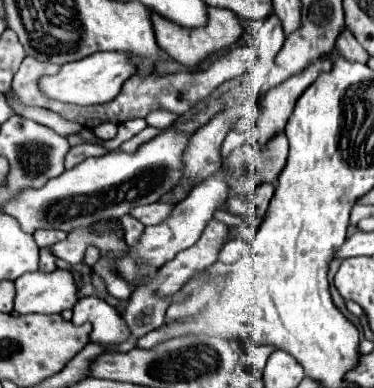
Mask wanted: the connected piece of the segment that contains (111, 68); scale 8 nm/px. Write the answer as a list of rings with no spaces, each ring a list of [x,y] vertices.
[[[102,52],[102,54],[92,54],[90,58],[64,64],[58,74],[40,78],[38,86],[48,98],[68,102],[68,104],[78,104],[78,106],[92,106],[92,104],[104,104],[116,98],[122,84],[134,74],[134,70],[136,66],[130,62],[130,58],[126,58],[126,54]]]

